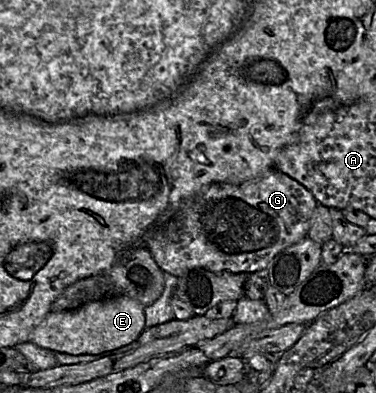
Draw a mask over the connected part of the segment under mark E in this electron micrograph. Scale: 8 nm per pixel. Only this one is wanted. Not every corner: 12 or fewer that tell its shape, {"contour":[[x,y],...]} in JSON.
{"contour":[[120,296],[50,312],[30,342],[96,355],[138,340],[144,308]]}

